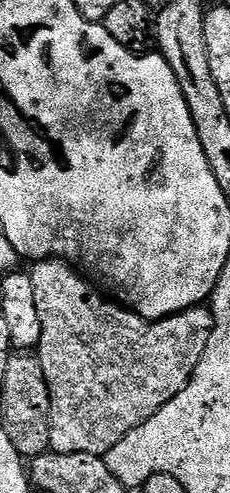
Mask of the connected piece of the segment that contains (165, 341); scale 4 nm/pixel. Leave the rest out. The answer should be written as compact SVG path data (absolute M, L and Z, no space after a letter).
M42 259L29 271L35 285L41 336L36 356L43 365L49 390L49 446L59 453L105 456L131 429L143 425L191 381L213 332L213 312L208 306L192 307L166 319L145 319L106 297L76 266L63 259Z

